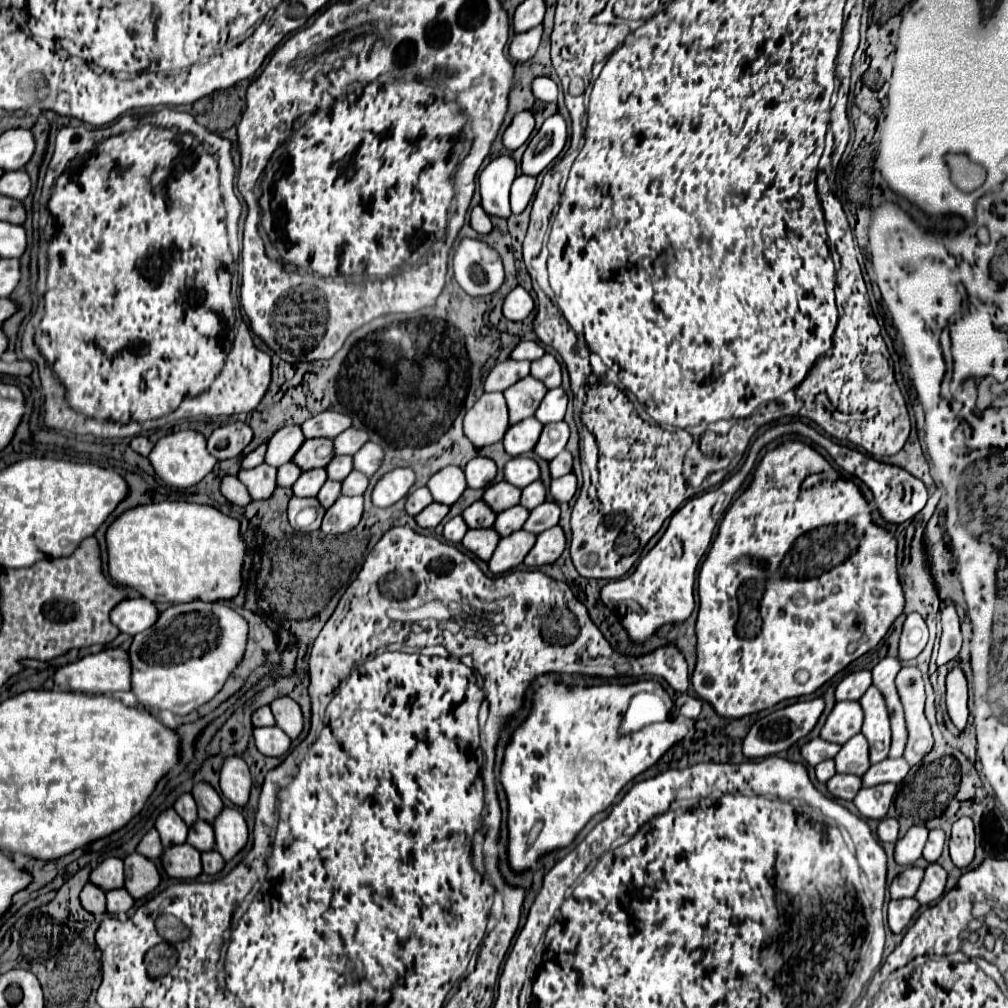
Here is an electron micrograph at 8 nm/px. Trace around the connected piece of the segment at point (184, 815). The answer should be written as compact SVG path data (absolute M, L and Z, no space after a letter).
M184 794L182 798L178 798L178 802L174 804L174 810L178 812L178 816L186 822L186 826L192 826L192 822L198 820L198 810L196 810L196 802L190 794Z

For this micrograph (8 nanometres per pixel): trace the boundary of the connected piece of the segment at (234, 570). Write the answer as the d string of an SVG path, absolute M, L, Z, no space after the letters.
M158 502L136 506L122 514L106 532L108 568L114 582L138 590L144 598L156 604L192 602L192 600L230 600L244 584L242 566L246 558L246 540L240 532L240 522L222 514L214 506L190 502Z

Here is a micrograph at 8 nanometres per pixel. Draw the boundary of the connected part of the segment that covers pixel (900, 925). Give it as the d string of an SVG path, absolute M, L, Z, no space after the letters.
M902 898L902 900L890 900L888 904L888 924L894 934L900 934L920 908L920 902L916 898Z

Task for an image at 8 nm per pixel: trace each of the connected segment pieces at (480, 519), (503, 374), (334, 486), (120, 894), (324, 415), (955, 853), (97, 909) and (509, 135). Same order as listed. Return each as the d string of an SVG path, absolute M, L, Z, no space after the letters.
M482 500L468 506L462 514L462 518L466 520L466 524L470 528L490 528L490 526L494 526L496 516L498 514L494 510L490 510L490 506L486 506L486 502L482 502Z
M504 360L500 364L496 364L490 374L488 374L484 382L484 393L492 394L492 392L504 392L508 386L512 386L516 380L524 378L530 374L530 362L528 360Z
M326 480L326 484L322 486L322 490L318 492L318 500L324 508L330 508L336 498L340 496L340 488L342 488L342 482L334 482L334 480Z
M124 888L122 890L110 890L106 894L106 898L108 898L108 912L114 916L122 916L134 906L134 898Z
M320 412L302 424L306 438L336 438L340 432L352 426L350 416L340 412Z
M962 816L958 822L954 822L948 846L952 862L958 868L966 868L974 860L976 832L974 832L974 822L968 816Z
M86 884L84 890L82 890L82 894L80 894L84 910L88 910L94 916L106 914L106 898L104 898L104 894L106 894L104 890L98 890L96 886Z
M528 110L518 112L514 116L512 124L508 126L508 130L504 132L504 138L502 138L504 140L504 146L510 152L514 152L516 148L520 148L530 138L532 130L534 130L534 116L532 116L532 112L528 112Z

